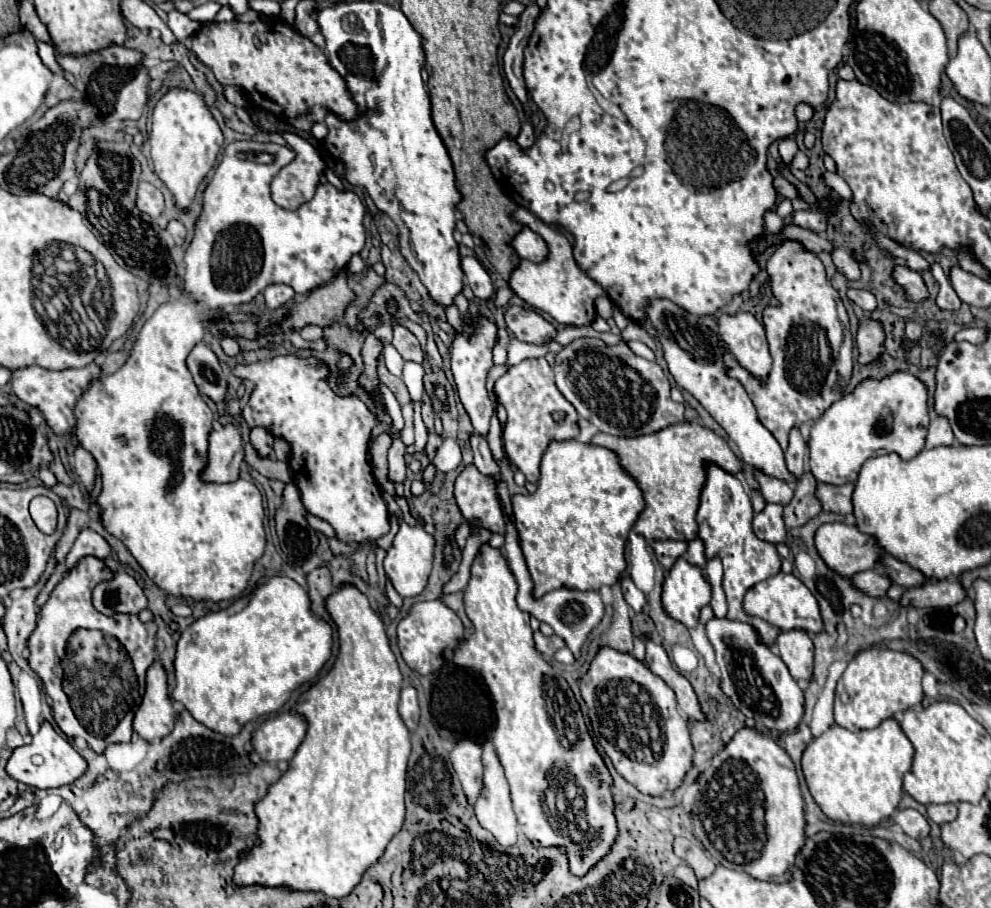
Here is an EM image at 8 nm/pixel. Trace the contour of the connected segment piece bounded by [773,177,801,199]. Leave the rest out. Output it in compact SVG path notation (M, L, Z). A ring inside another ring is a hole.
M777 177L777 179L773 181L773 187L775 187L783 197L787 197L787 199L799 199L799 197L801 197L799 191L795 189L795 185L791 185L785 177Z

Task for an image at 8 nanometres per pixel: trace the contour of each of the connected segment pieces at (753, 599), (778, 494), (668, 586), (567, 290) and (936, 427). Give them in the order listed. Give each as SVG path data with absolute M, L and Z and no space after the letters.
M777 573L757 585L753 585L743 599L743 609L751 617L765 619L781 631L789 629L805 629L807 633L821 631L821 613L817 607L817 599L813 593L793 575L793 573Z
M753 471L755 479L759 481L759 489L765 497L767 503L779 503L779 505L787 505L793 497L793 489L789 487L789 483L781 481L781 479L773 479L771 475L765 475L761 471Z
M679 557L663 581L661 601L671 619L689 629L697 627L701 607L711 601L711 585L703 577L703 569Z
M519 207L513 217L531 227L535 233L539 233L547 247L549 247L549 255L543 263L531 263L531 261L519 261L519 265L513 271L511 277L511 289L525 299L529 305L549 313L557 323L563 325L591 325L595 319L595 307L593 301L595 297L599 297L603 293L603 287L589 279L589 275L585 275L585 269L579 267L579 263L573 259L573 247L567 241L567 237L563 237L559 231L553 231L549 225L545 225L543 221L539 221L531 211Z
M935 417L929 425L927 431L927 439L925 439L925 449L933 449L933 447L951 447L955 445L955 437L953 431L947 423L947 419L943 417Z

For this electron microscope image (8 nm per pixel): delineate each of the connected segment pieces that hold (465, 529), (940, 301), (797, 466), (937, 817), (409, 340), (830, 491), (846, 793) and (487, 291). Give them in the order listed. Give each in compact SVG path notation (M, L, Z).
M467 523L459 525L459 527L457 527L457 529L455 530L453 540L461 550L464 549L466 541L470 536L470 533L471 533L470 525Z
M937 261L931 263L931 273L933 273L933 277L937 279L940 286L939 293L935 300L937 306L941 309L957 310L957 307L961 305L961 299L957 297L957 294L949 283L948 277L944 274L941 265L939 265Z
M793 429L789 435L789 449L785 451L785 463L789 473L799 479L805 473L805 459L807 459L807 445L801 439L799 429Z
M947 803L947 805L927 805L927 817L931 821L935 821L937 825L943 825L943 823L949 823L957 817L957 807Z
M393 325L393 345L405 361L423 363L425 353L419 345L419 339L409 329L405 329L403 325Z
M817 483L817 499L821 501L823 511L831 511L831 513L839 513L839 515L847 515L853 511L851 505L851 493L853 493L853 483L845 483L845 485L825 485L825 483Z
M895 719L883 721L875 729L863 729L863 731L849 731L841 725L829 727L821 737L813 739L801 759L803 775L809 787L809 793L813 795L815 803L821 807L821 811L835 821L841 823L857 823L865 827L873 827L885 819L891 817L891 813L897 809L901 801L901 789L903 789L903 775L909 771L913 761L913 745L901 731L899 723Z
M461 257L461 267L465 273L465 281L475 293L475 297L489 299L493 295L493 283L481 263L475 257Z

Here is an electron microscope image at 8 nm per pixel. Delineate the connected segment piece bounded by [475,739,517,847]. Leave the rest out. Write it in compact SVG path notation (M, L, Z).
M485 739L483 747L483 789L475 803L475 815L479 823L489 829L497 843L509 847L517 841L517 819L513 813L509 785L503 775L503 767L497 759L495 747Z

